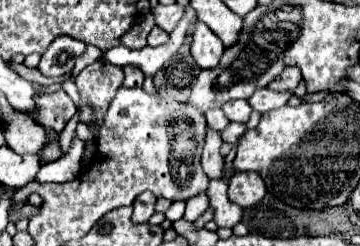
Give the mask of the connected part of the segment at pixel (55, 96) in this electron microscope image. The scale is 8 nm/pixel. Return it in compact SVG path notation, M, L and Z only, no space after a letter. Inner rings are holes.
M64 90L36 96L36 102L40 104L40 112L36 114L38 124L58 134L64 130L68 120L76 114L76 104L70 100L70 96Z

